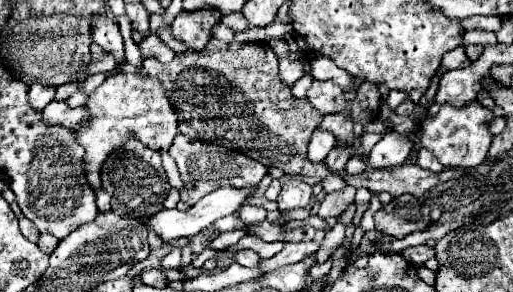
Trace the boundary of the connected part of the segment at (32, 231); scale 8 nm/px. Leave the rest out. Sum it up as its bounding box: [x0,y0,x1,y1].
[19,217,39,243]

